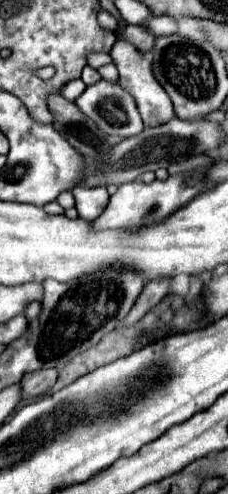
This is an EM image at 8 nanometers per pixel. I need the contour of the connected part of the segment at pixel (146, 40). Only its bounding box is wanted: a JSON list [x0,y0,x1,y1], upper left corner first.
[124,25,156,53]

